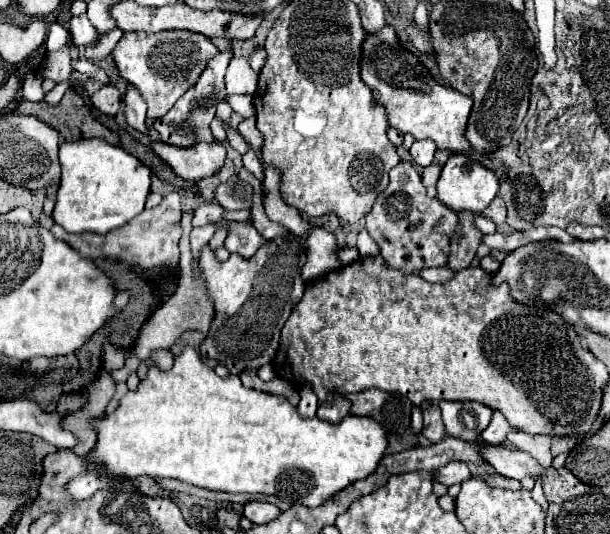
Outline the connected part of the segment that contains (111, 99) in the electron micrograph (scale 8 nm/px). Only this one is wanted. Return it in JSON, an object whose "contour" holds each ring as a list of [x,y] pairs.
{"contour":[[[112,84],[102,86],[98,92],[92,94],[90,100],[92,100],[94,108],[98,108],[100,112],[104,112],[108,116],[114,116],[120,110],[120,106],[122,106],[122,96],[120,96],[118,88],[112,86]]]}

